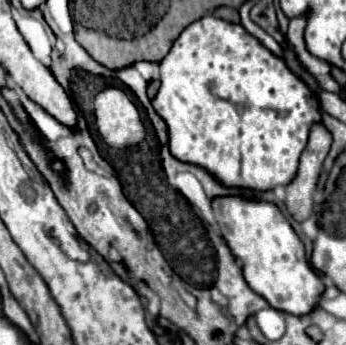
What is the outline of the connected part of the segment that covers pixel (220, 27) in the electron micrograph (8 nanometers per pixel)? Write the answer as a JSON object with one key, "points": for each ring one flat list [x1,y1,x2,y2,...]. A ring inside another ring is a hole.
{"points":[[203,16,199,20,195,20,193,24,189,24,181,36,173,42,173,48,169,50,169,54,161,60,161,88,155,94,153,108,157,110,157,114,165,120,167,130,169,130,169,148,171,154,175,158,179,158,181,162,191,162,191,164,199,164,205,170,209,170,217,180,221,180,225,186,237,186,237,188,251,188,251,190,271,190,279,184,289,184,297,172,297,162,299,156,307,144,307,136,309,136,309,128,315,122,321,122,321,114,319,114,319,98,317,94,313,94,307,84,297,78,285,64,283,58,271,54,269,48,265,48,255,36,251,36,241,24,233,24,215,16]]}

